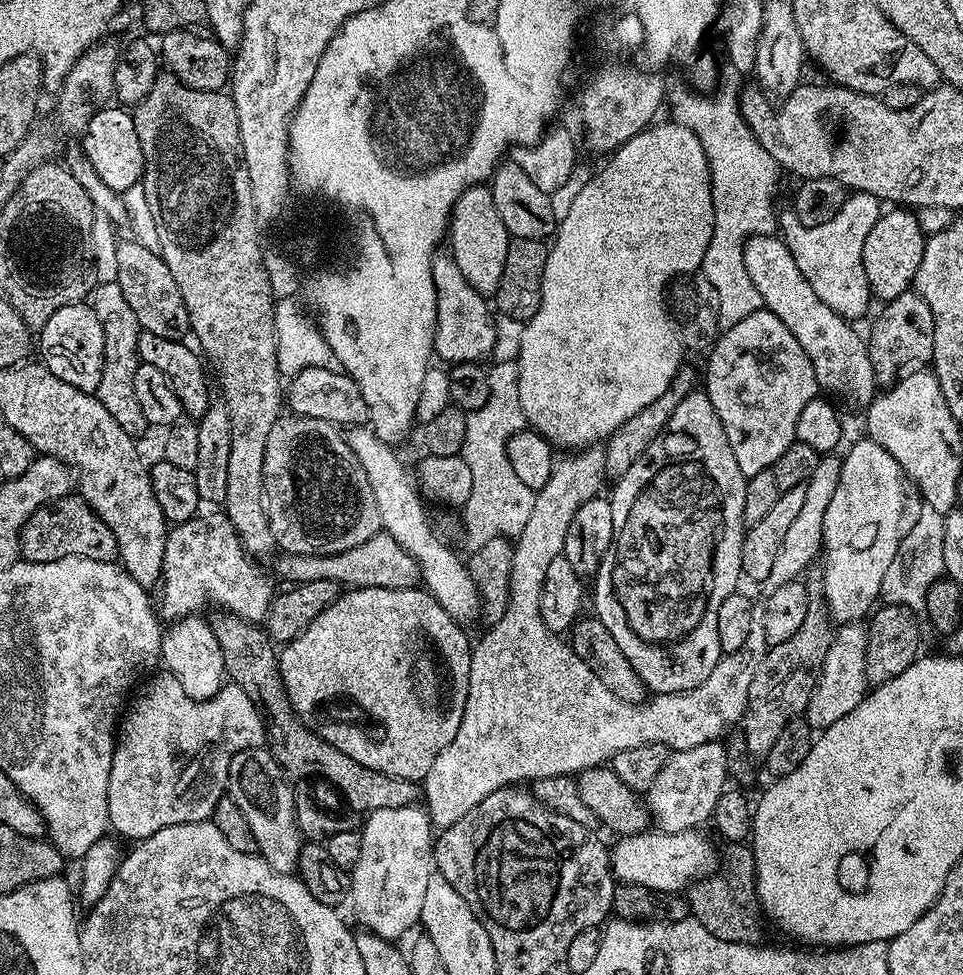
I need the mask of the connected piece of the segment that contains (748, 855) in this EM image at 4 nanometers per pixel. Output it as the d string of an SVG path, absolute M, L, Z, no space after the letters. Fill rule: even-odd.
M747 843L731 845L732 873L729 876L713 874L697 880L687 889L686 899L690 905L691 915L714 938L722 938L735 944L760 944L760 899L756 893L756 863L752 857L752 849Z

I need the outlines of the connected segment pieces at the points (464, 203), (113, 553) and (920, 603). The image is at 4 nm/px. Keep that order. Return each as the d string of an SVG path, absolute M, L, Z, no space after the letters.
M487 183L471 184L454 202L452 218L448 222L446 244L449 244L453 262L462 270L462 278L478 290L485 298L495 297L498 282L502 280L502 266L505 265L506 250L510 237L498 210L494 210L494 198Z
M69 494L62 500L53 500L50 504L36 511L20 531L20 555L30 562L54 562L58 558L94 558L94 562L113 563L119 557L118 542L114 542L114 534L110 534L110 526L98 518L98 514L79 495Z
M921 503L919 516L902 542L898 545L893 561L882 577L880 598L883 603L902 605L915 612L923 611L930 585L944 576L945 563L942 555L942 535L945 530L944 515L934 506Z

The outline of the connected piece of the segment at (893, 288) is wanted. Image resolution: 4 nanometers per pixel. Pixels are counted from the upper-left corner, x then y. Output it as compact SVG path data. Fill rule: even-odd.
M889 207L878 218L878 222L874 222L870 234L866 234L866 246L862 246L862 266L866 270L866 282L877 301L893 300L913 287L918 262L922 262L925 239L926 234L916 212L907 207Z

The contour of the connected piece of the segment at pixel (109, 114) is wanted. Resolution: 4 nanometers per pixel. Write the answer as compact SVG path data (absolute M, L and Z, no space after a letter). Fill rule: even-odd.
M100 106L87 117L84 128L84 159L94 166L94 174L110 186L110 190L123 194L126 189L133 188L144 178L144 159L142 145L138 143L138 130L134 130L134 118L127 107Z

